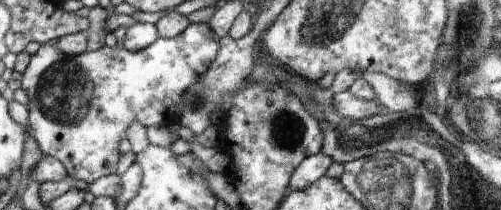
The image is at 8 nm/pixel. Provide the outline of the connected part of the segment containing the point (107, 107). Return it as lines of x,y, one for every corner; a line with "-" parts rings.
188,24
180,35
173,38
158,37
140,51
104,46
69,56
55,43
41,44
38,51
31,55
23,73
21,88
29,97
25,128
34,137
44,156
53,157
64,165
72,181
83,179
91,184
101,177
116,174
118,143
126,137
130,123
140,121
148,129
154,126
167,127
176,122
176,101
208,69
218,50
219,39
208,24

